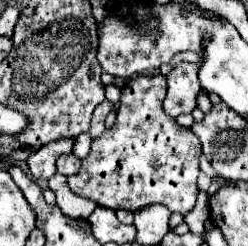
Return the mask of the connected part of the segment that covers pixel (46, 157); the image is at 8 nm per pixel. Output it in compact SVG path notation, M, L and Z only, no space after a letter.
M71 137L57 139L57 141L51 141L49 145L37 149L37 153L29 155L27 163L31 167L31 175L37 181L47 181L51 175L55 175L55 161L57 161L57 157L61 153L63 155L73 153L73 143L75 143L75 139L71 139Z

